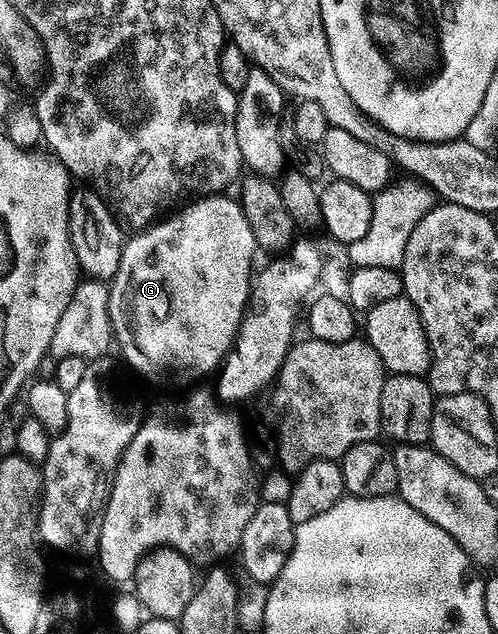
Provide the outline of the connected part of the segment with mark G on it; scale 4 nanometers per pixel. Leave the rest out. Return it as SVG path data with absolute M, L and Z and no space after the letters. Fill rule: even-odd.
M220 193L196 198L184 206L188 206L184 211L176 210L132 234L135 236L132 239L130 236L123 244L121 265L115 278L110 280L111 295L107 292L106 282L80 282L69 305L65 305L65 313L61 313L61 321L57 321L57 329L53 329L50 354L56 360L65 357L81 357L86 361L104 358L110 352L107 350L111 347L112 327L127 358L126 366L151 379L164 375L167 379L187 383L211 370L214 372L231 350L248 310L253 295L251 258L257 255L253 229L249 229L249 221L245 221L242 202L235 200L234 203L227 197Z

